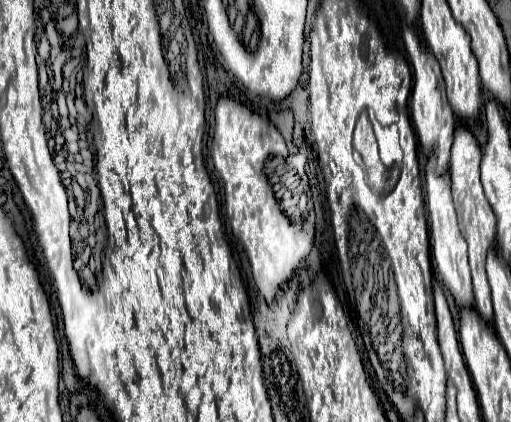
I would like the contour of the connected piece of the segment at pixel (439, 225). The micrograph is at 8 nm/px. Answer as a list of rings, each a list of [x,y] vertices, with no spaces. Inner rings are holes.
[[[430,156],[426,164],[426,210],[428,210],[428,222],[430,222],[430,240],[432,240],[432,258],[436,264],[438,274],[442,276],[442,282],[452,292],[458,306],[474,306],[472,296],[472,276],[468,266],[468,248],[466,240],[460,234],[458,218],[452,202],[452,186],[450,186],[450,174],[438,174],[436,172],[436,158]]]

